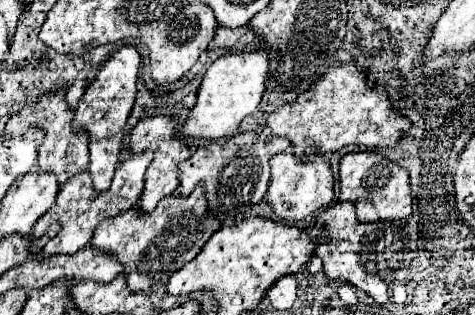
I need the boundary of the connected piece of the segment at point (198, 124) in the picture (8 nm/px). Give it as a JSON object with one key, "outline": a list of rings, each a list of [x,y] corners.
{"outline":[[[264,50],[228,54],[214,60],[202,78],[196,104],[190,110],[186,124],[182,126],[182,134],[204,140],[232,138],[242,118],[252,114],[260,104],[262,92],[266,88],[266,74],[268,74],[268,54]]]}

